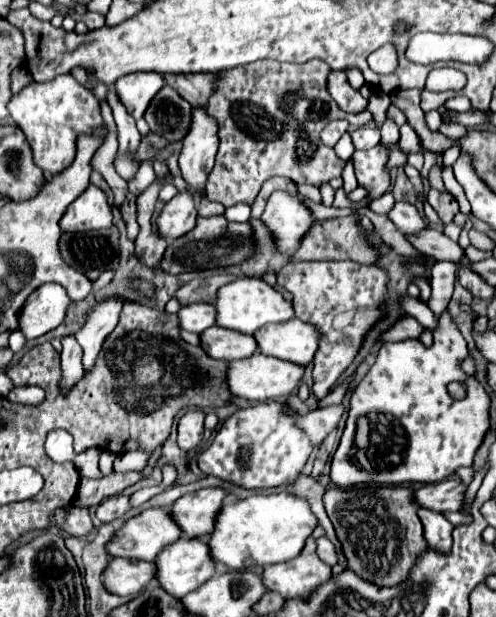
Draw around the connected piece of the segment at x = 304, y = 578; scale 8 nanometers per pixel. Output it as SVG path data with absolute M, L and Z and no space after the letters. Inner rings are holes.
M309 538L303 552L295 560L267 566L263 572L267 588L279 592L285 600L307 600L321 584L331 578L331 566L319 560L315 548L315 538Z

